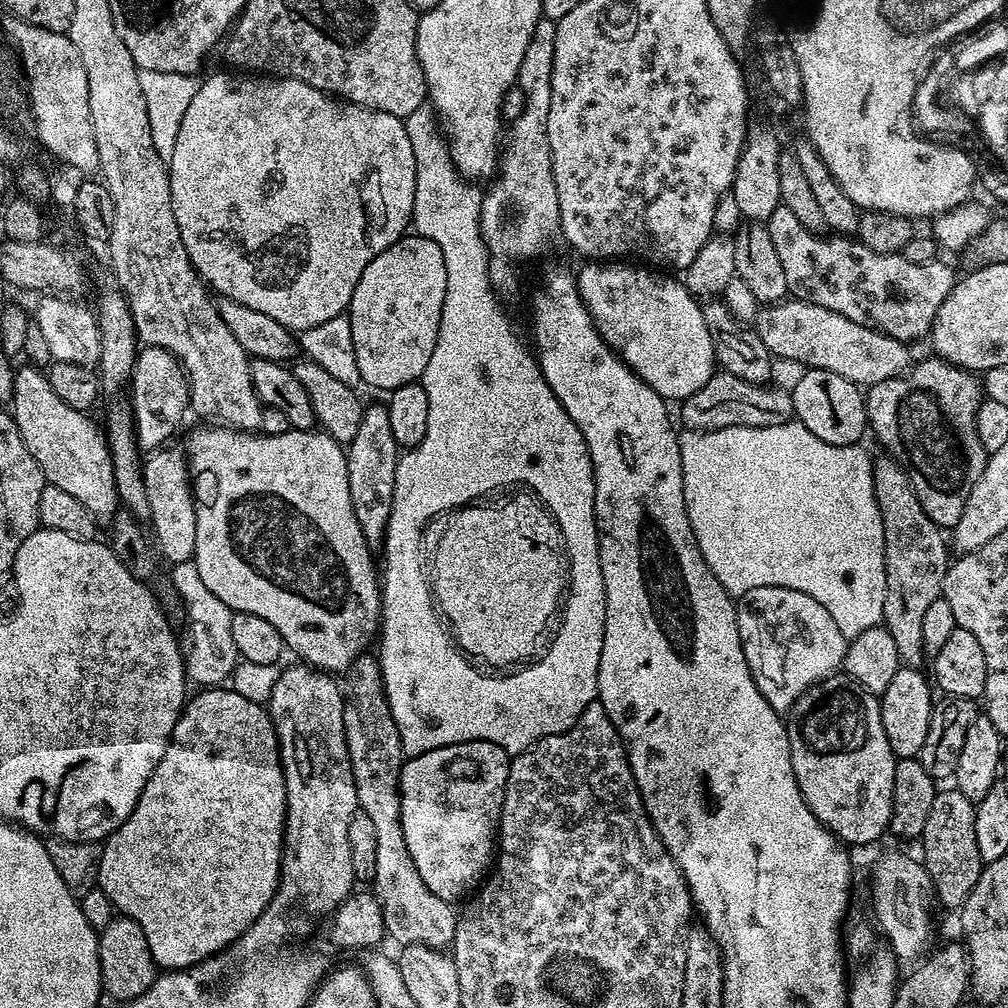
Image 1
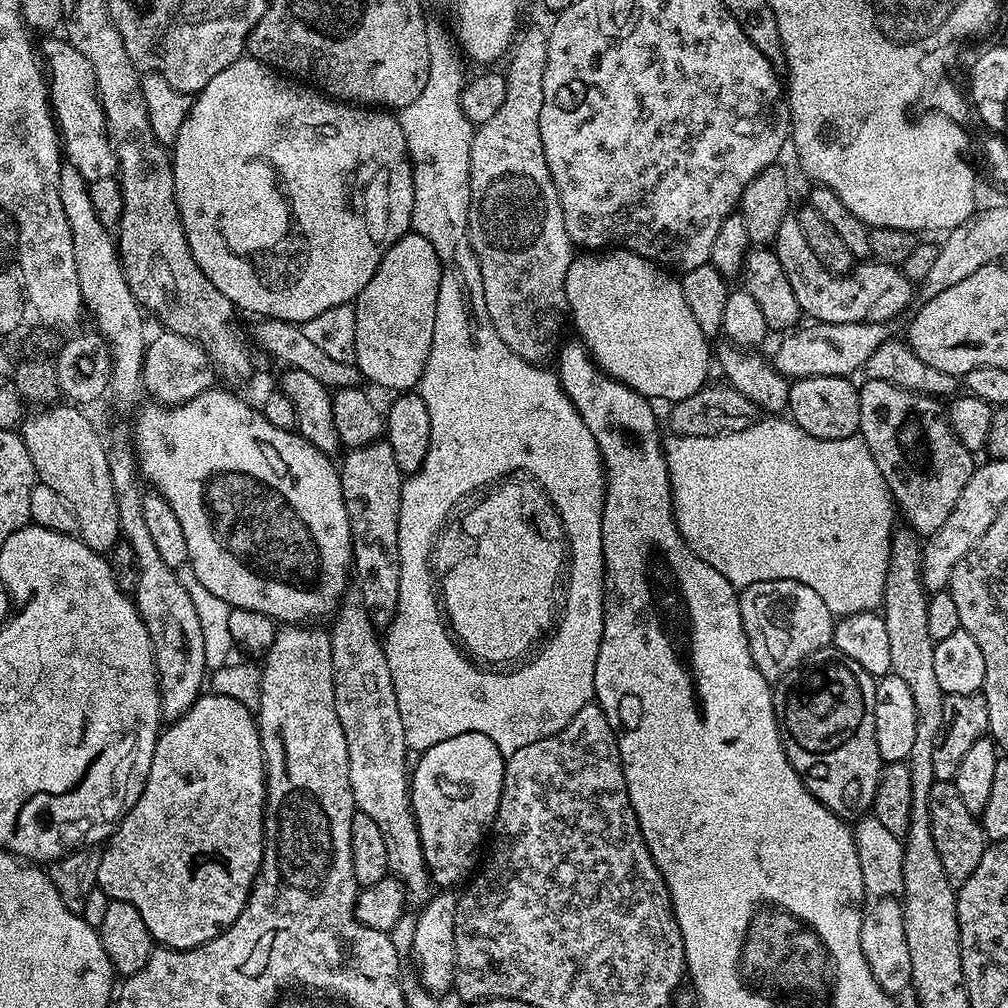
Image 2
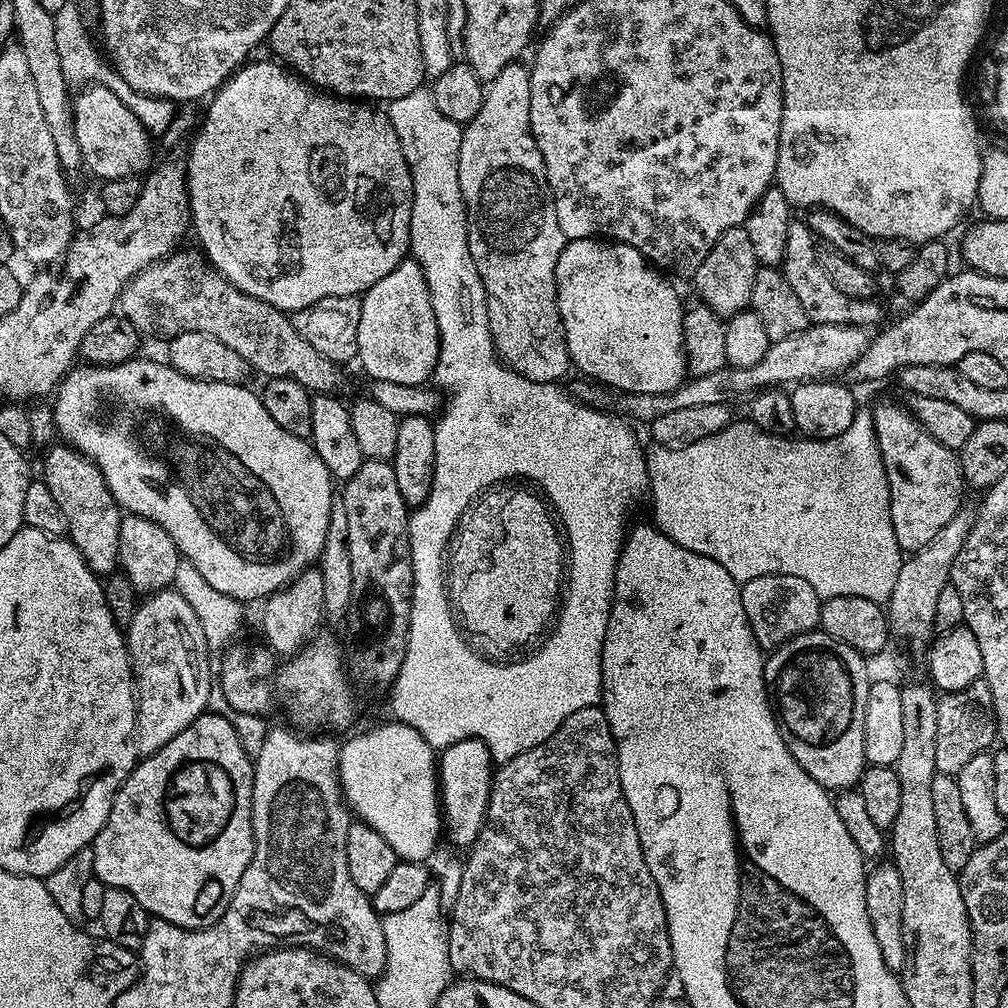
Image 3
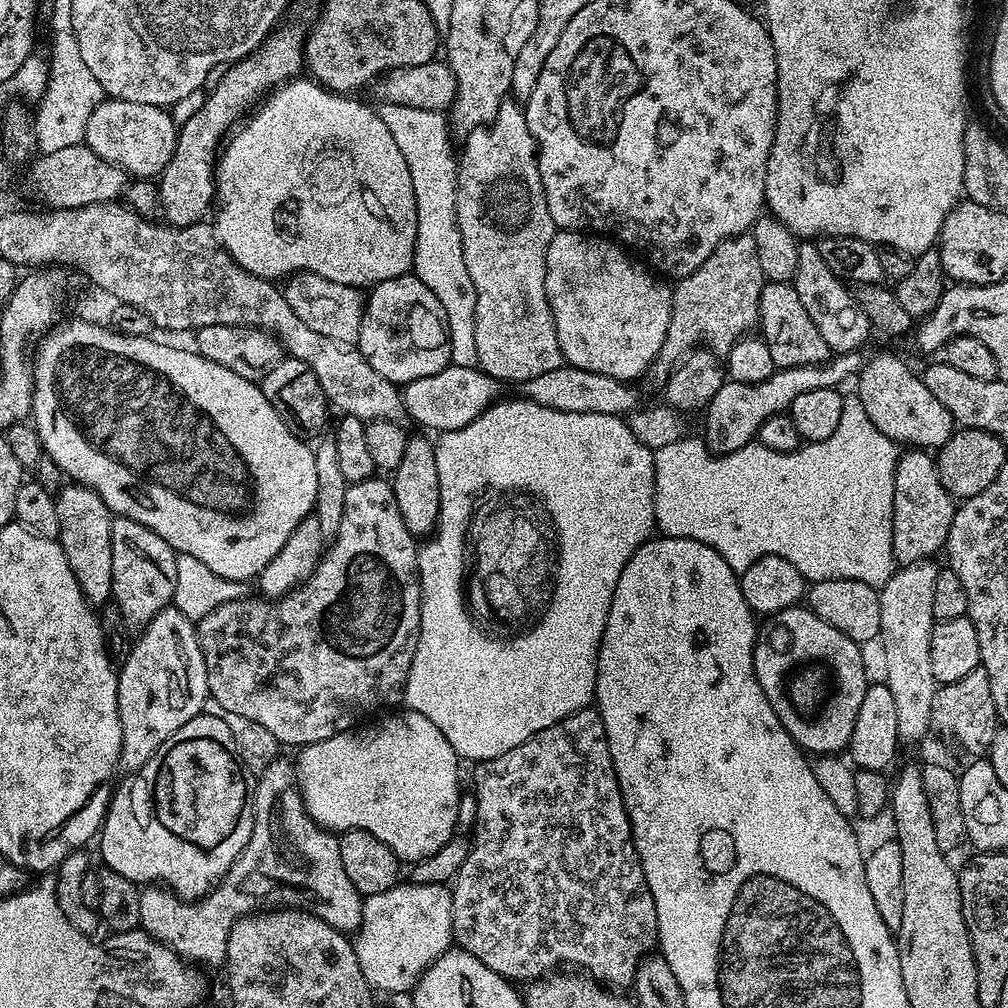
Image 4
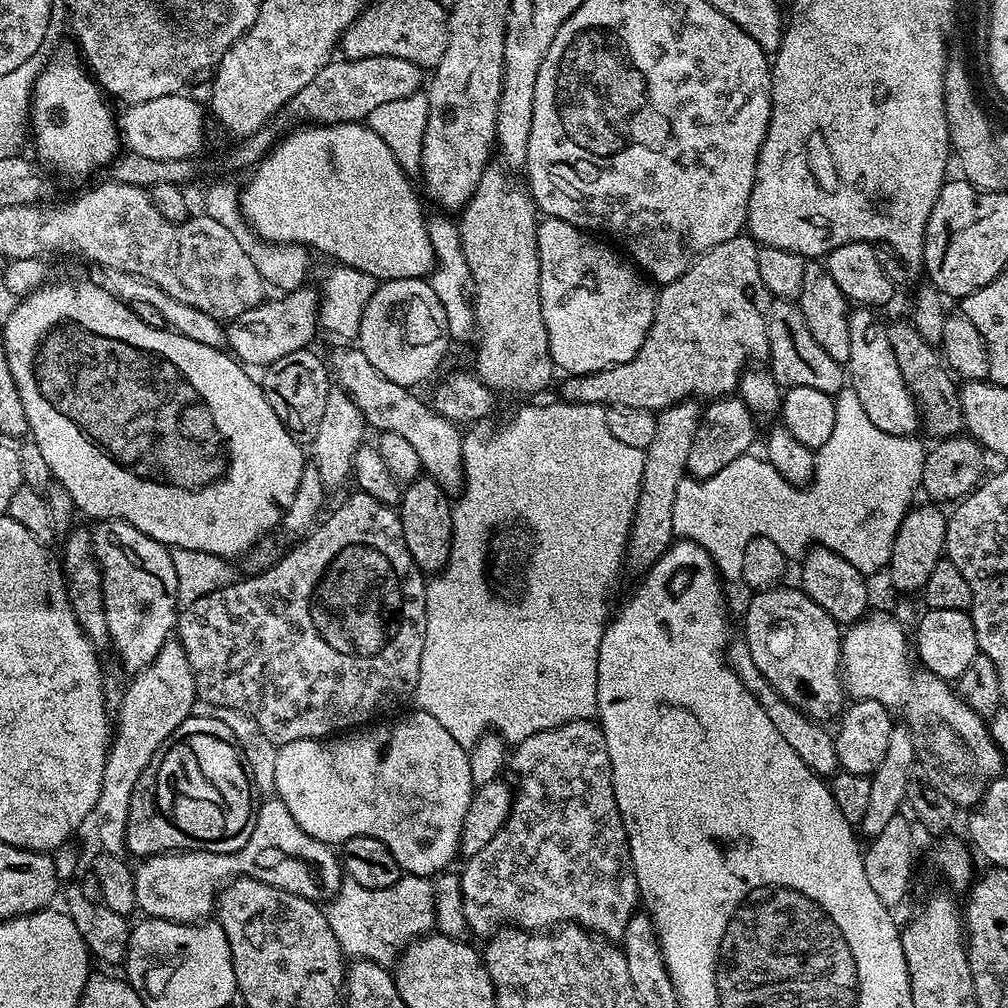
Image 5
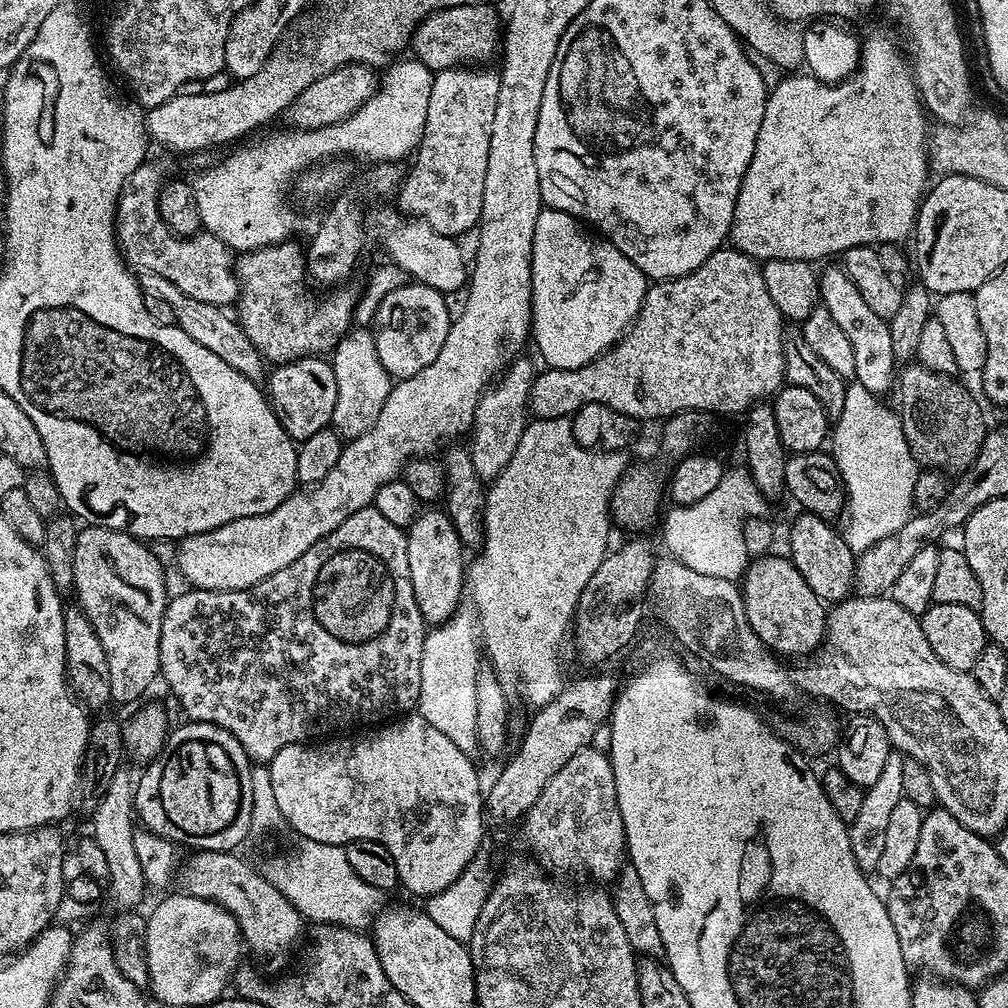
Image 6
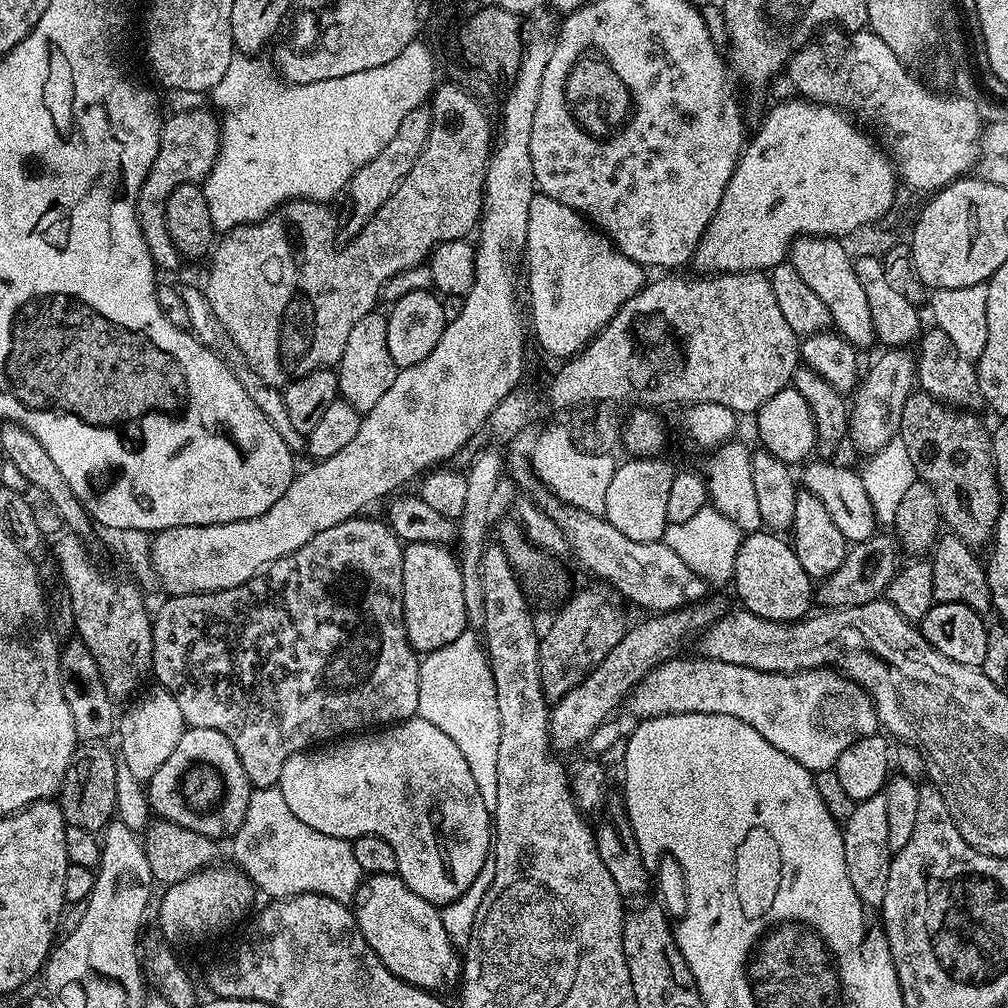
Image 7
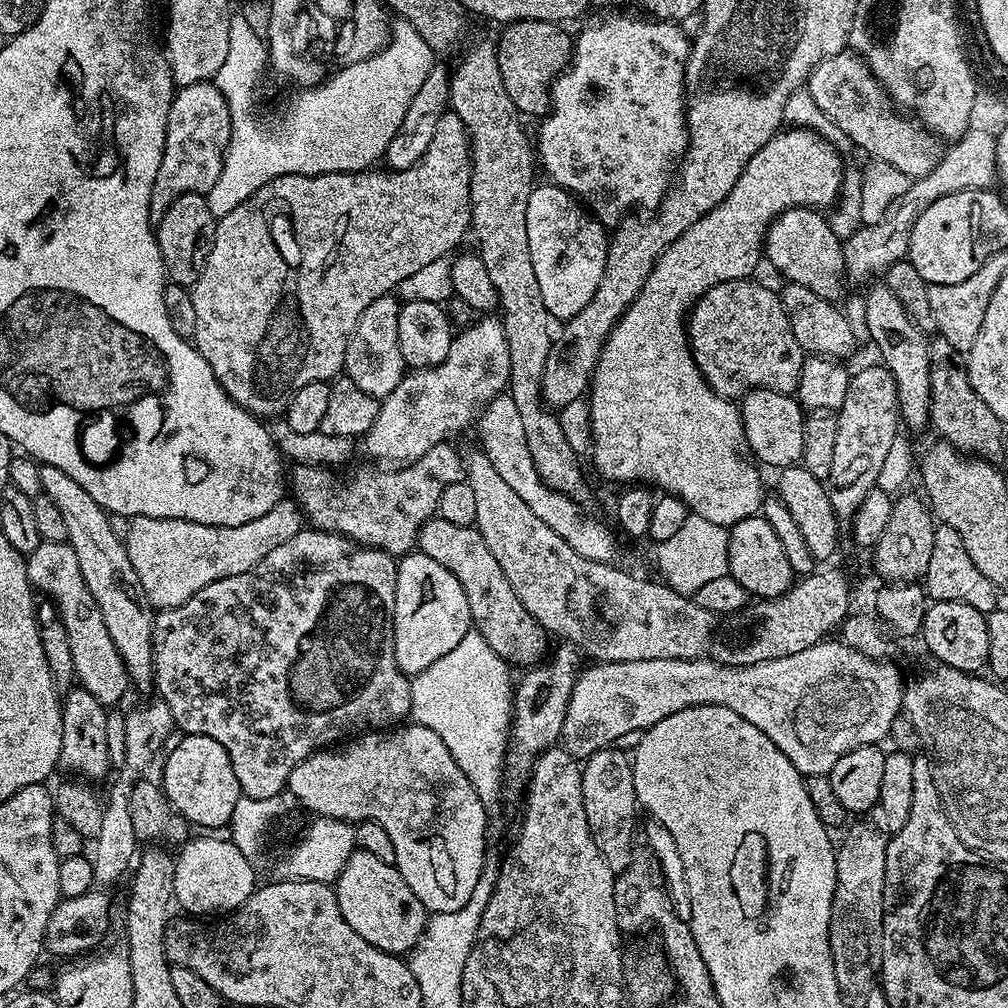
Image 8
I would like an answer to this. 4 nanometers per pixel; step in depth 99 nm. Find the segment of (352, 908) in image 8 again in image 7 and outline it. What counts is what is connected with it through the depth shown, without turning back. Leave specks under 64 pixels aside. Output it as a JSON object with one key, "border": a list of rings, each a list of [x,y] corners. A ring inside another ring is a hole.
{"border":[[[399,875],[368,876],[355,894],[354,911],[362,938],[398,978],[429,990],[440,990],[447,980],[457,979],[458,952],[444,929],[441,909],[414,894]]]}

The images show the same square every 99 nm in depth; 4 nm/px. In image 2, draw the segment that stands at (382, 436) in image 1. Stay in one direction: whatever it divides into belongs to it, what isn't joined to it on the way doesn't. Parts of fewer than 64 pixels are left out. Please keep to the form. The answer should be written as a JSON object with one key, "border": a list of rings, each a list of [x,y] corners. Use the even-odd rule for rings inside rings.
{"border":[[[381,438],[347,453],[344,464],[339,465],[342,498],[350,518],[352,535],[352,563],[354,580],[360,583],[358,595],[377,625],[387,626],[396,616],[398,606],[398,514],[400,513],[400,488],[406,479],[398,470],[398,461],[387,439]]]}

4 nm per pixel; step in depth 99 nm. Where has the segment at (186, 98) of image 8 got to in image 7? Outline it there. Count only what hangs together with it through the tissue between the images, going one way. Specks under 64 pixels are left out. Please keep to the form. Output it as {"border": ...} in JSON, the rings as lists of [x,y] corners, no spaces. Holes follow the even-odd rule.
{"border":[[[204,108],[176,112],[160,125],[158,158],[154,158],[154,166],[150,166],[150,174],[146,174],[146,182],[142,182],[142,190],[138,194],[136,203],[142,238],[146,238],[150,258],[157,269],[176,268],[182,263],[182,257],[177,252],[164,223],[164,207],[175,188],[183,184],[203,185],[204,180],[212,173],[220,149],[221,127],[218,116],[207,112]]]}

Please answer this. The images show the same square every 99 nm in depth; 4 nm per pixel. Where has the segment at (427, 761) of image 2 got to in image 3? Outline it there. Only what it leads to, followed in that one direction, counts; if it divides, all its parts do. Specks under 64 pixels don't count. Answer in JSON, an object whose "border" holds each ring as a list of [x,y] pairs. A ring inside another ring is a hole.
{"border":[[[481,740],[454,742],[439,753],[438,775],[442,824],[446,829],[447,839],[457,849],[471,849],[484,825],[484,816],[488,813],[488,799],[494,775],[494,761],[490,750]]]}

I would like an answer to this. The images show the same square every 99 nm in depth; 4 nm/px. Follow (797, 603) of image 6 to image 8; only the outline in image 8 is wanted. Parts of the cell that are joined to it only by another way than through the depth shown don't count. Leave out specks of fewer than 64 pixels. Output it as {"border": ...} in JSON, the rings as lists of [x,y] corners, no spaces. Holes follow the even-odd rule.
{"border":[[[762,514],[742,518],[728,529],[728,575],[738,581],[749,597],[773,600],[788,591],[794,583],[790,558],[782,551],[782,542],[774,534],[774,526]]]}

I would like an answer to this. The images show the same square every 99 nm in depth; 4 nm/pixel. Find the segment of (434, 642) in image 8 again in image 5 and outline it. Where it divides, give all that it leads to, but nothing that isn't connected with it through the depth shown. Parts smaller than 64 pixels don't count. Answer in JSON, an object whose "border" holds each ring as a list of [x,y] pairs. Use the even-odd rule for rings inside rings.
{"border":[[[430,478],[418,479],[403,489],[398,505],[400,521],[402,522],[402,534],[406,538],[406,546],[414,558],[414,562],[425,574],[442,572],[448,564],[452,550],[452,510],[453,505],[450,503],[449,493],[443,492],[438,486],[438,482],[434,482]]]}

